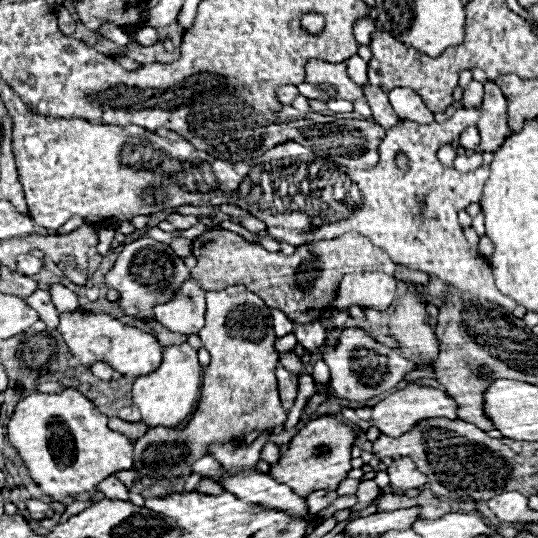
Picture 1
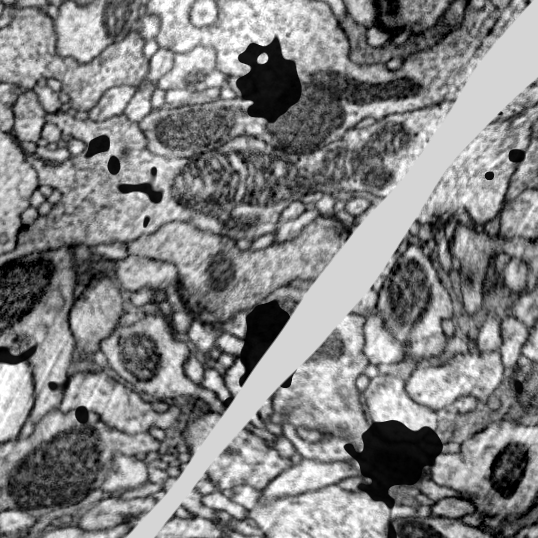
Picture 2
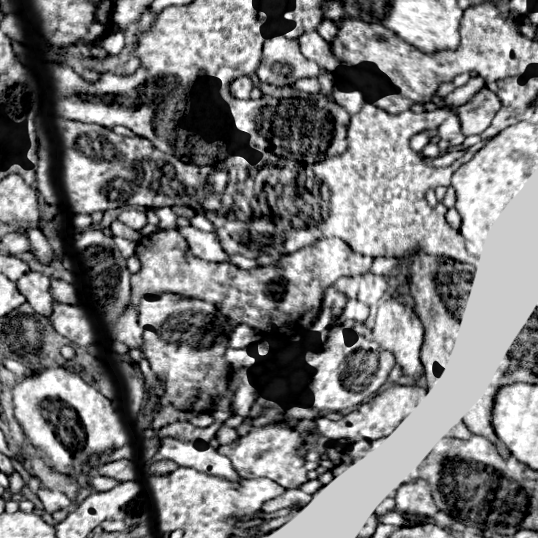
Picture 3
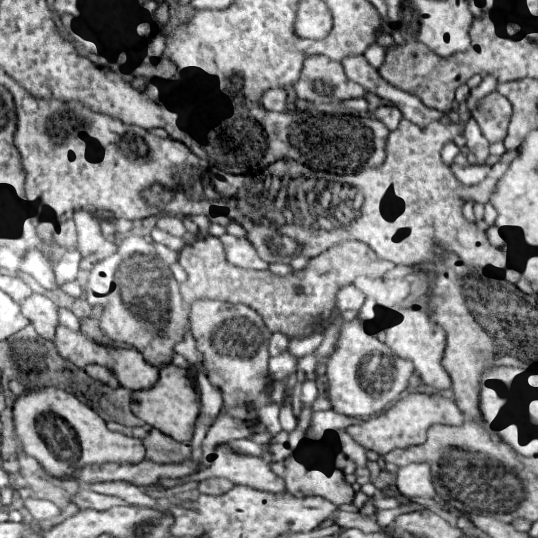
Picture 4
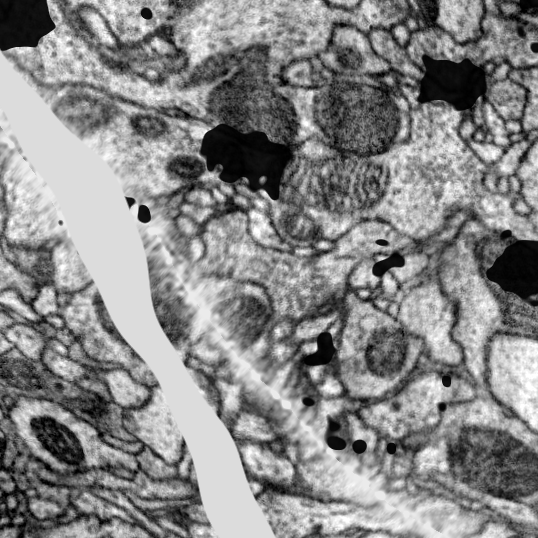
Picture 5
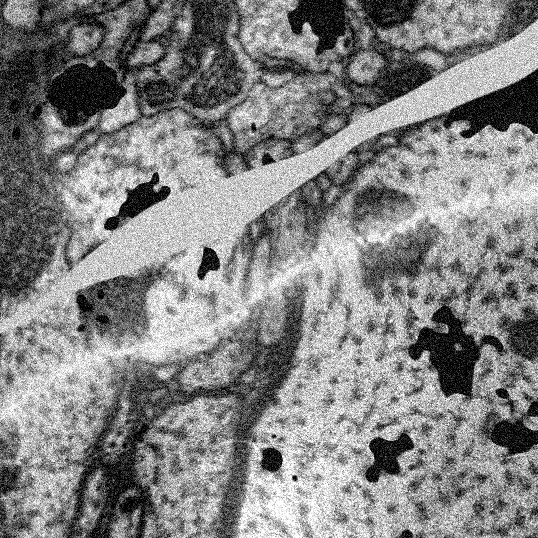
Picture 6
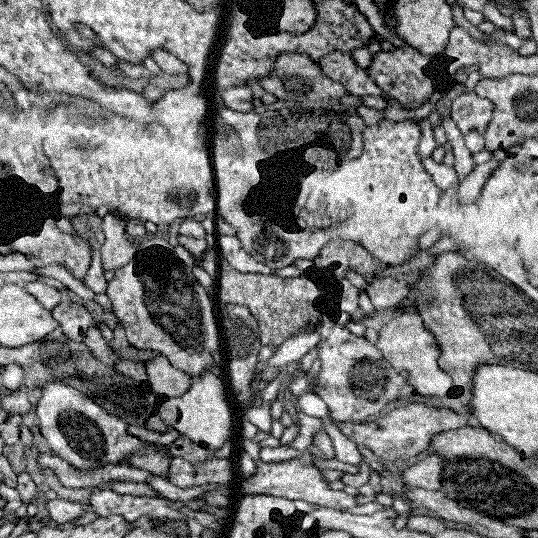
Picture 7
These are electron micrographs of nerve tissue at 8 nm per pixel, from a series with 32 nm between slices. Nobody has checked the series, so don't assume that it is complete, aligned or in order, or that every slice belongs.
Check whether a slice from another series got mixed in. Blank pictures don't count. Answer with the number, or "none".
6

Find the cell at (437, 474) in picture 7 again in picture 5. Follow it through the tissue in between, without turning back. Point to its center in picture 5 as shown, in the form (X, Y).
(434, 458)

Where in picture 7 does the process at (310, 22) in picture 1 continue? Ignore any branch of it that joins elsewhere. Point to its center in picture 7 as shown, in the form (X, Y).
(292, 12)

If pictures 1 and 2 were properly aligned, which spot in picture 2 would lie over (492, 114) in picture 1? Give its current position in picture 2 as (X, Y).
(28, 115)

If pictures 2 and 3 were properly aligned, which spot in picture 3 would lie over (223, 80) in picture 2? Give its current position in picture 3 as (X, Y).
(259, 77)

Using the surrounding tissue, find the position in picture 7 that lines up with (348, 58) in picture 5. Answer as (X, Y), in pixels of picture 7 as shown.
(296, 84)

